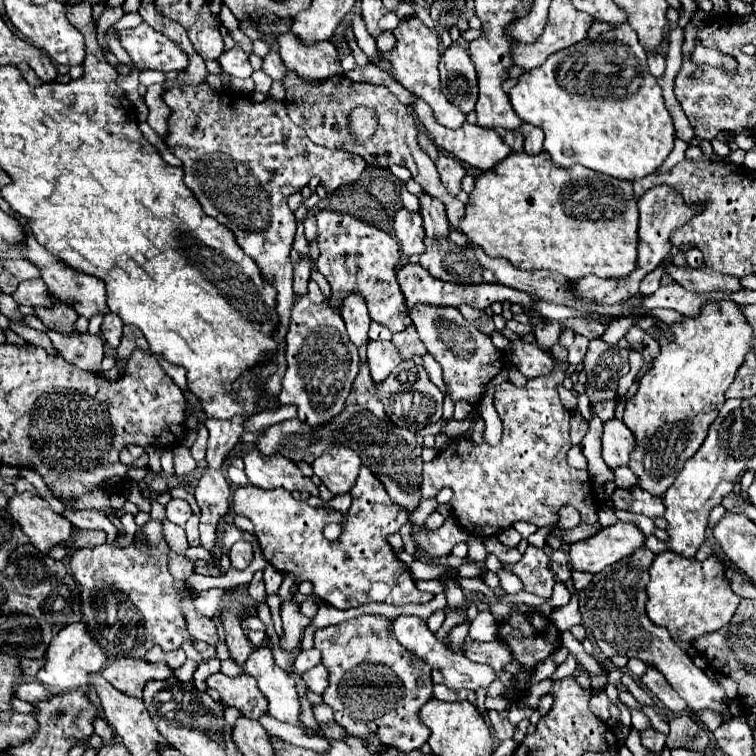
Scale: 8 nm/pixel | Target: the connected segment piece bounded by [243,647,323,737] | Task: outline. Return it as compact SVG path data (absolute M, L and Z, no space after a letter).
M267 647L253 649L249 659L243 663L243 671L257 679L261 693L269 701L267 711L275 719L301 727L303 733L309 737L323 737L323 733L319 729L309 729L301 723L301 719L299 719L301 703L299 703L299 695L295 691L295 683L281 667L275 665L271 649L267 649Z

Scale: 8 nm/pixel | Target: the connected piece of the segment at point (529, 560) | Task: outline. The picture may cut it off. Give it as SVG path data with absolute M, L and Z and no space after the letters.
M529 545L519 563L503 565L503 569L515 573L521 579L523 591L533 595L551 595L555 577L551 575L549 557L543 549Z

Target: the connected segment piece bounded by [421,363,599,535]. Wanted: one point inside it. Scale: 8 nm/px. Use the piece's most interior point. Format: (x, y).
(526, 477)

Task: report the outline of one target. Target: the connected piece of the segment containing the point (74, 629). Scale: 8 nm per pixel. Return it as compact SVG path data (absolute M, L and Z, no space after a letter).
M77 621L77 623L69 623L65 625L49 643L47 651L45 651L45 665L39 669L37 679L53 689L57 689L57 693L67 693L73 689L81 689L87 687L89 683L89 673L93 671L101 671L107 663L105 651L101 649L101 645L97 645L97 641L93 641L93 637L89 635L85 623Z

